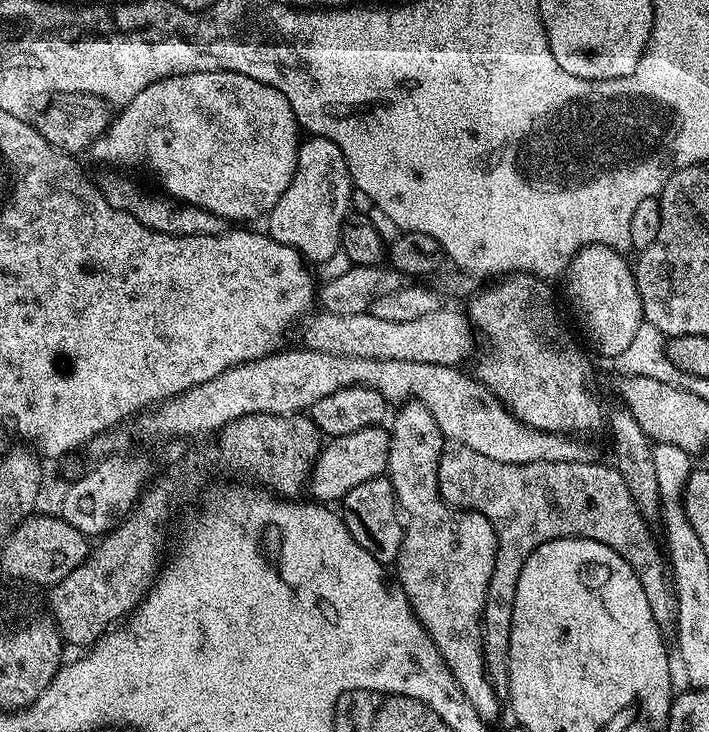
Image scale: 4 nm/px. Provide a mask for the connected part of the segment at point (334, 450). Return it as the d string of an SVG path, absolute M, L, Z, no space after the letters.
M387 427L363 428L354 434L331 437L321 447L320 457L312 467L310 481L311 499L316 502L343 501L344 495L354 486L362 486L362 482L370 482L370 478L378 478L388 471L388 445L390 432Z

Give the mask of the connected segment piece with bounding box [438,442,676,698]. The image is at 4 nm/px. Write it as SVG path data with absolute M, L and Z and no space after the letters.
M462 442L445 443L440 461L438 462L438 490L440 497L454 508L467 510L469 512L477 512L482 514L490 522L490 526L494 526L494 534L496 535L496 561L494 562L494 574L492 575L492 585L488 588L488 593L484 599L484 619L482 621L482 646L484 647L484 665L488 668L488 677L492 680L492 685L496 687L496 695L504 698L508 695L508 655L510 654L510 626L514 618L514 590L518 586L518 574L522 574L522 566L526 566L526 558L530 558L530 554L534 554L534 550L538 550L538 546L542 546L542 542L550 542L558 538L570 538L577 536L578 538L586 538L594 542L602 542L602 546L610 546L610 550L614 550L614 554L618 554L630 566L630 570L634 570L634 574L638 574L638 582L642 582L642 590L646 590L646 602L650 602L650 614L654 614L654 622L661 630L668 630L675 625L676 622L676 594L674 585L670 579L669 569L666 567L666 556L662 551L662 544L659 539L652 537L649 521L642 518L642 514L634 506L634 498L630 498L630 490L626 490L626 482L622 482L622 474L618 474L618 470L614 466L604 464L584 464L583 459L578 460L539 460L538 462L530 462L529 464L511 464L510 462L494 462L494 458L486 458L486 454L478 454L478 450L470 450L470 446L462 446Z

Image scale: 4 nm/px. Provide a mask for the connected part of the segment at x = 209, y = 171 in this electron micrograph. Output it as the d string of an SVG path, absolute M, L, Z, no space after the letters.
M195 72L194 74L182 74L181 76L168 76L164 80L159 80L154 82L150 86L146 86L146 90L142 90L142 94L138 94L132 101L128 104L123 105L119 109L120 117L118 115L111 121L111 125L101 134L96 141L93 142L90 155L97 160L100 164L117 164L117 169L128 170L124 168L149 168L150 171L156 175L156 180L165 188L167 195L171 199L182 203L182 204L194 204L197 208L205 208L206 211L214 213L216 216L222 217L225 222L232 222L232 220L240 220L236 222L248 222L244 220L256 220L263 217L265 214L271 212L272 207L276 205L277 202L282 198L282 194L286 190L286 186L290 186L290 182L294 178L296 173L296 163L298 162L298 150L300 149L302 143L302 129L300 123L294 118L294 110L290 105L288 105L287 98L281 94L278 90L274 90L274 86L266 86L266 82L258 82L258 78L246 78L246 74L234 74L233 72Z

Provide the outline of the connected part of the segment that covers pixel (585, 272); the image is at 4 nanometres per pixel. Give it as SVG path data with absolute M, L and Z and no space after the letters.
M590 244L578 252L564 273L564 290L572 314L587 342L606 360L629 347L644 321L635 273L621 253L604 244Z

